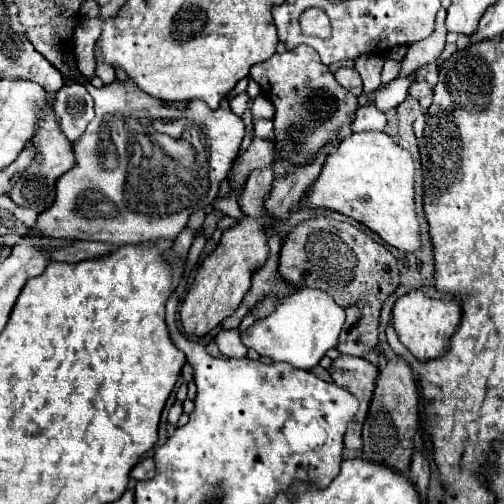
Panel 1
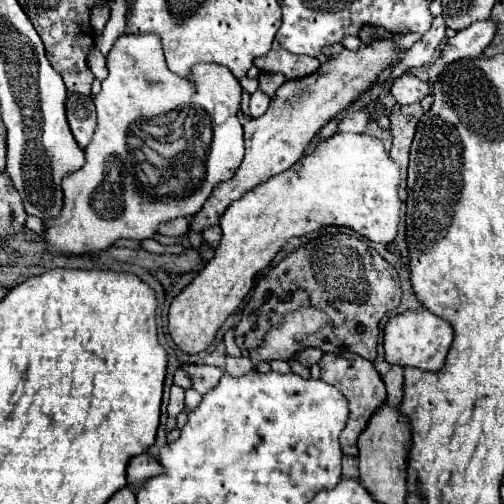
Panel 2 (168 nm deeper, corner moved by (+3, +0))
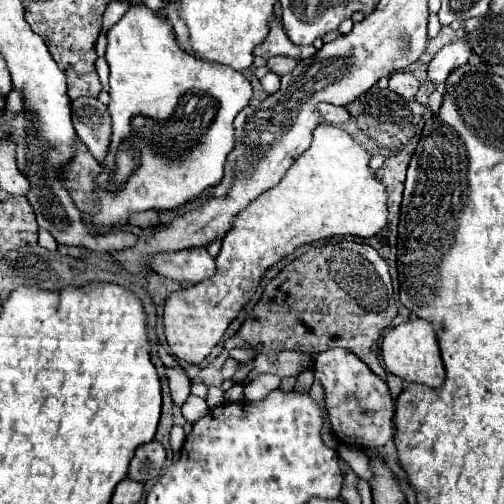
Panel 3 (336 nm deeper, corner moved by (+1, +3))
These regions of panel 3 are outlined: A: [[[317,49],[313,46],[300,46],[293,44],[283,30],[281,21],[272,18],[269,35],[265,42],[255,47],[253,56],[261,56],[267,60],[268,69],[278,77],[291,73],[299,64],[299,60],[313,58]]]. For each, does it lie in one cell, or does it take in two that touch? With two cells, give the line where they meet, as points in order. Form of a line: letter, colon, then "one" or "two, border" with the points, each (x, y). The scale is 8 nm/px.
A: two, border (266, 59), (273, 55), (282, 54), (298, 60)

